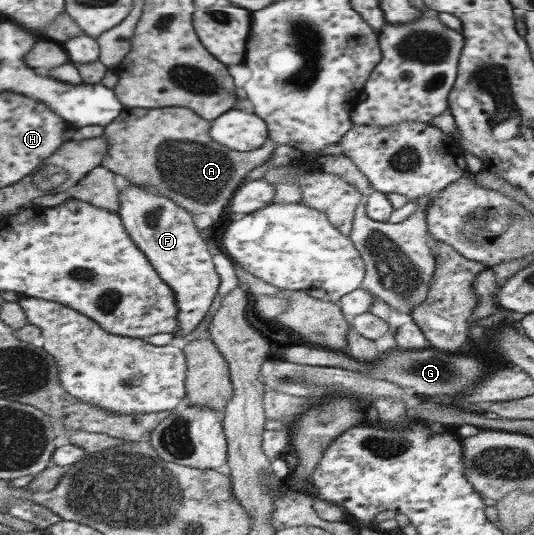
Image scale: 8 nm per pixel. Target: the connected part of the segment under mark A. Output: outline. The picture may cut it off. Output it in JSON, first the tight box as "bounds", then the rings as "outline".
{"bounds":[101,107,278,232],"outline":[[[126,107],[123,115],[105,128],[110,148],[101,166],[134,184],[155,187],[164,197],[185,209],[208,214],[213,220],[210,230],[213,232],[228,204],[228,198],[240,187],[246,172],[268,162],[278,144],[270,141],[246,152],[230,150],[214,142],[210,136],[212,126],[212,121],[188,108]]]}

